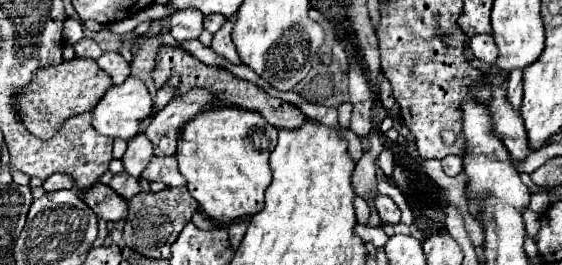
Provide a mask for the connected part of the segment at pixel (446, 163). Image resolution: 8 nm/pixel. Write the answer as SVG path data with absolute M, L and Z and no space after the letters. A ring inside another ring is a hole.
M446 156L442 160L442 168L448 176L458 176L464 170L464 162L462 162L460 156Z

